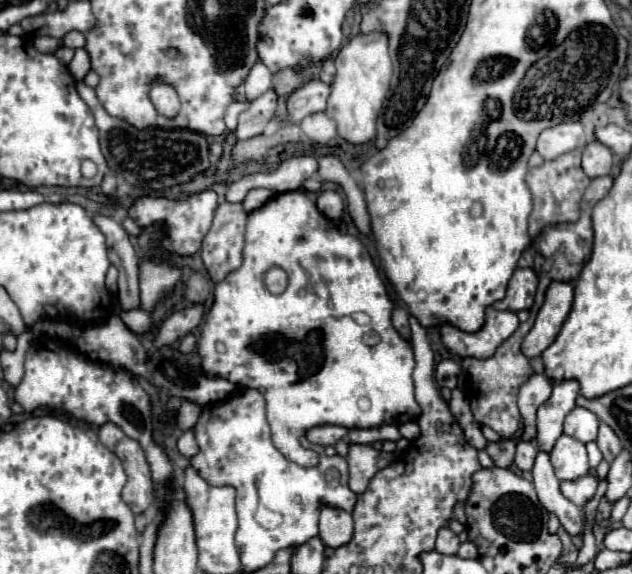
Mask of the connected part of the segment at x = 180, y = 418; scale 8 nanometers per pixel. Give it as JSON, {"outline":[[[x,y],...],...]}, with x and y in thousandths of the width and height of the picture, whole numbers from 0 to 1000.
{"outline":[[[291,699],[285,706],[285,713],[282,713],[282,723],[278,723],[278,744],[285,751],[304,747],[307,737],[310,737],[310,730],[313,730],[313,723],[316,723],[316,709],[307,706],[307,702],[301,702],[301,699]]]}

